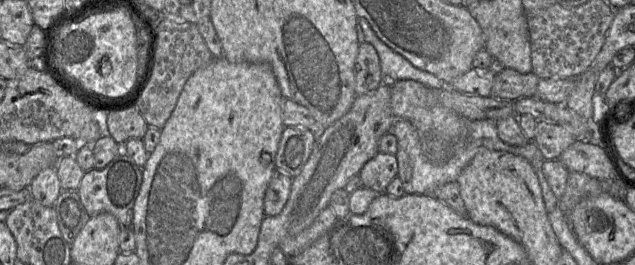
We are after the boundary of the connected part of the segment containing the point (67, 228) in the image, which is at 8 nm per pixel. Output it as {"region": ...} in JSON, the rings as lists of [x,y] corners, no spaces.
{"region":[[[61,191],[52,207],[55,209],[59,229],[64,239],[72,245],[90,218],[81,202],[78,191]]]}

